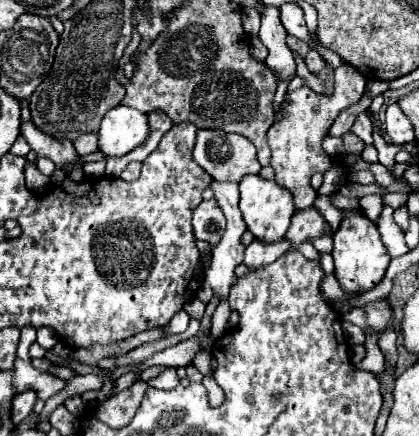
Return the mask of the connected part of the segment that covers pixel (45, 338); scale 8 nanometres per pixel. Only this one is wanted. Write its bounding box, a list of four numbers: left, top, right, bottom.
[36,327,58,350]

